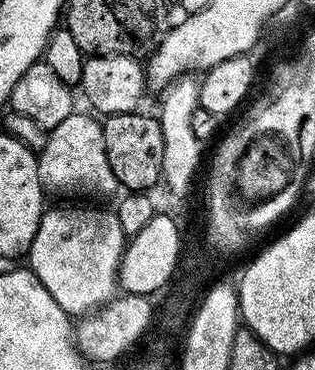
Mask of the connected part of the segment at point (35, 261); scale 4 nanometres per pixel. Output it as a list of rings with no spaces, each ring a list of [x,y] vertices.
[[[47,208],[28,250],[28,268],[67,315],[85,315],[114,300],[119,292],[118,267],[127,244],[117,212]]]

